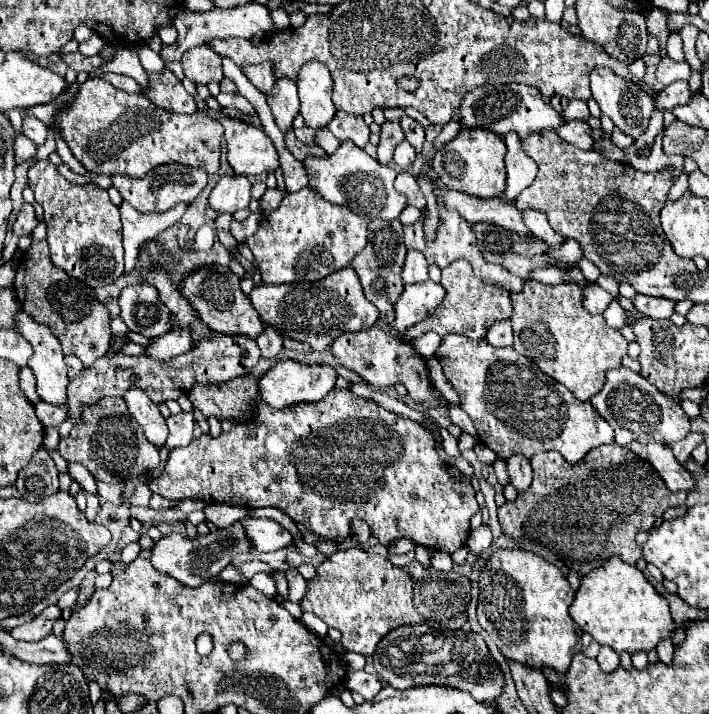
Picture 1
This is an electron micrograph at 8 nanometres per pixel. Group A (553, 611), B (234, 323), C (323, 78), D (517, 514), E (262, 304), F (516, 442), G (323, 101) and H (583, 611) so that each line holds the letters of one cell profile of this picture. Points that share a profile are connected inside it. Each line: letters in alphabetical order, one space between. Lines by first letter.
A
B
C G
D
E
F
H

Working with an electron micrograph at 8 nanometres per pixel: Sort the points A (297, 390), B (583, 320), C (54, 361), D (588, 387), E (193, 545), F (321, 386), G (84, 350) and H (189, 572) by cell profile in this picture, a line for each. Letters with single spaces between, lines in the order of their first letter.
A F
B D
C
E H
G

